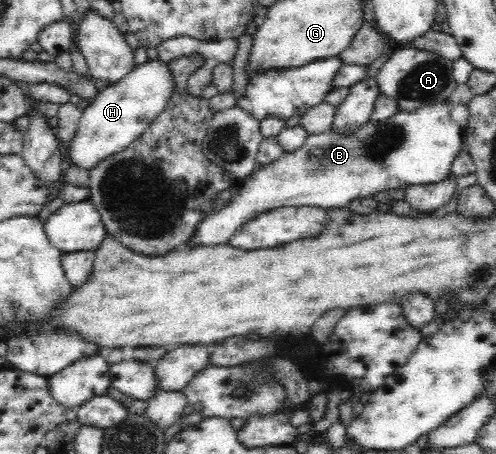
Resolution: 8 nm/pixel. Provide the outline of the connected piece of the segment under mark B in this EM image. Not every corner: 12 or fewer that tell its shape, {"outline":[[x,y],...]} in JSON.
{"outline":[[443,101],[309,135],[215,204],[186,244],[275,208],[348,209],[438,184],[463,149]]}

